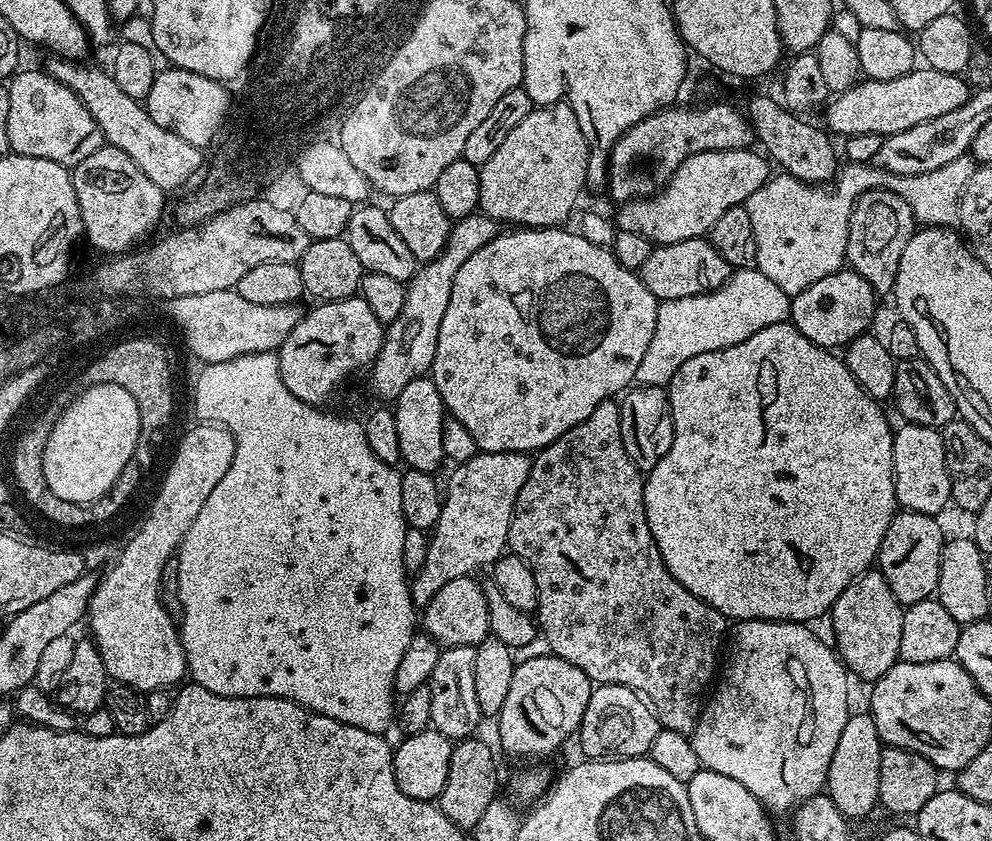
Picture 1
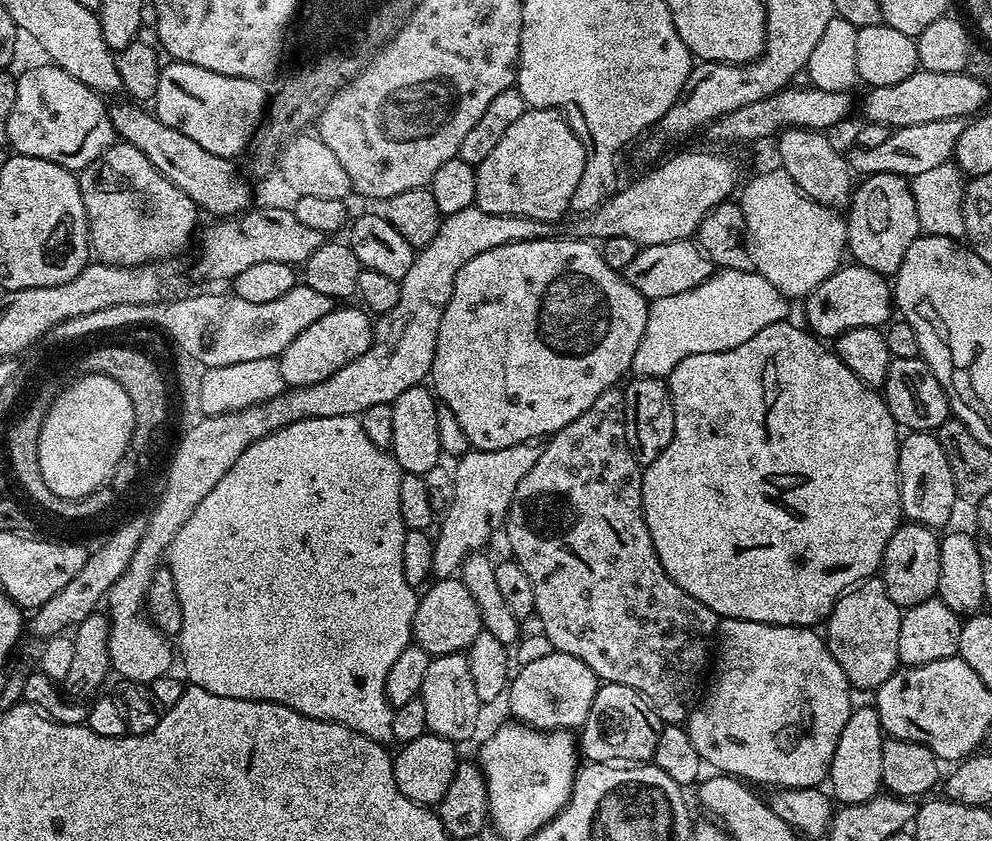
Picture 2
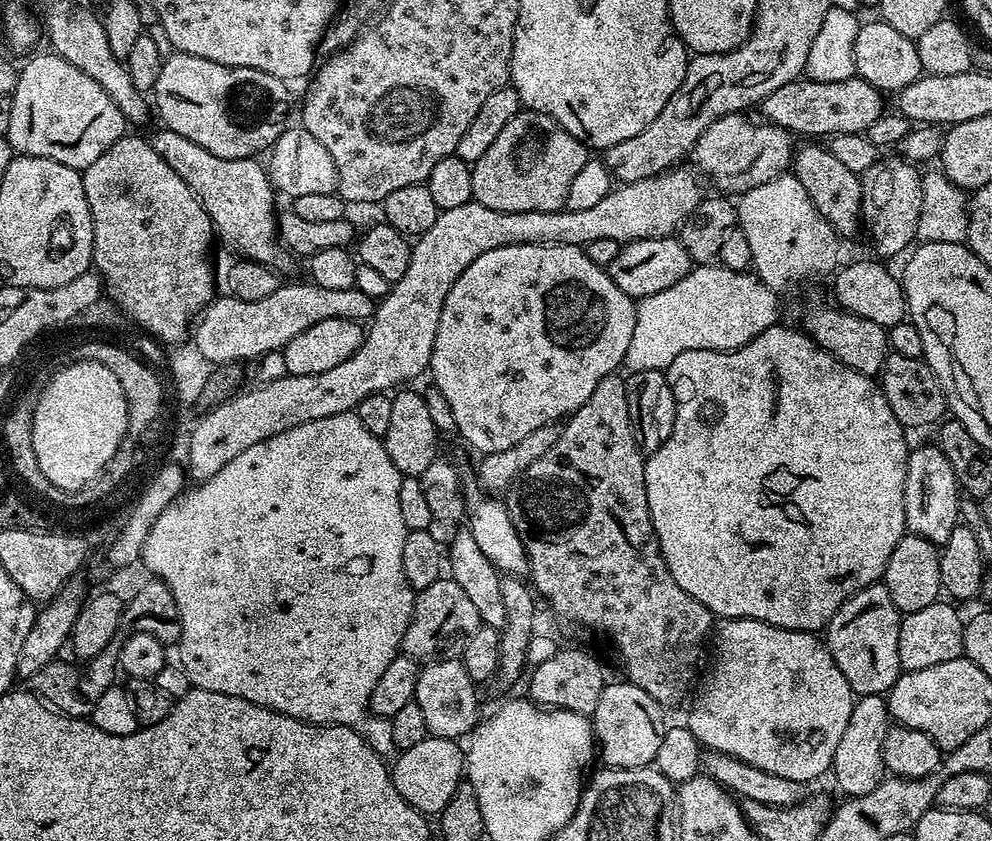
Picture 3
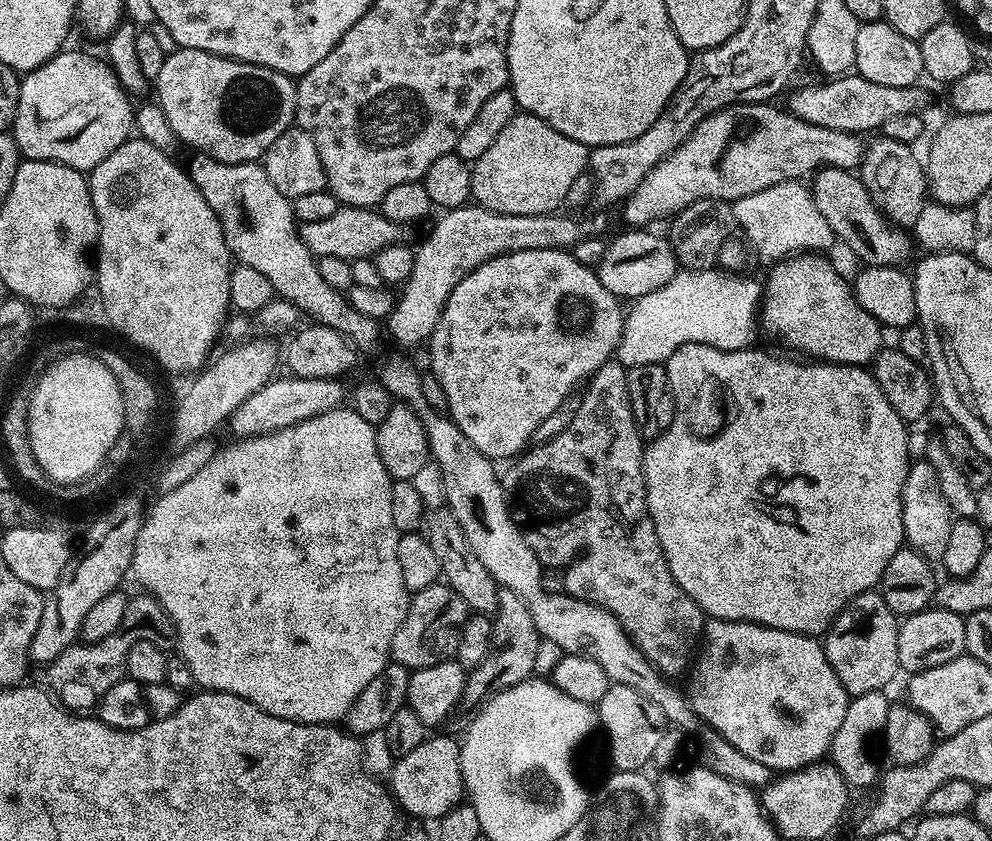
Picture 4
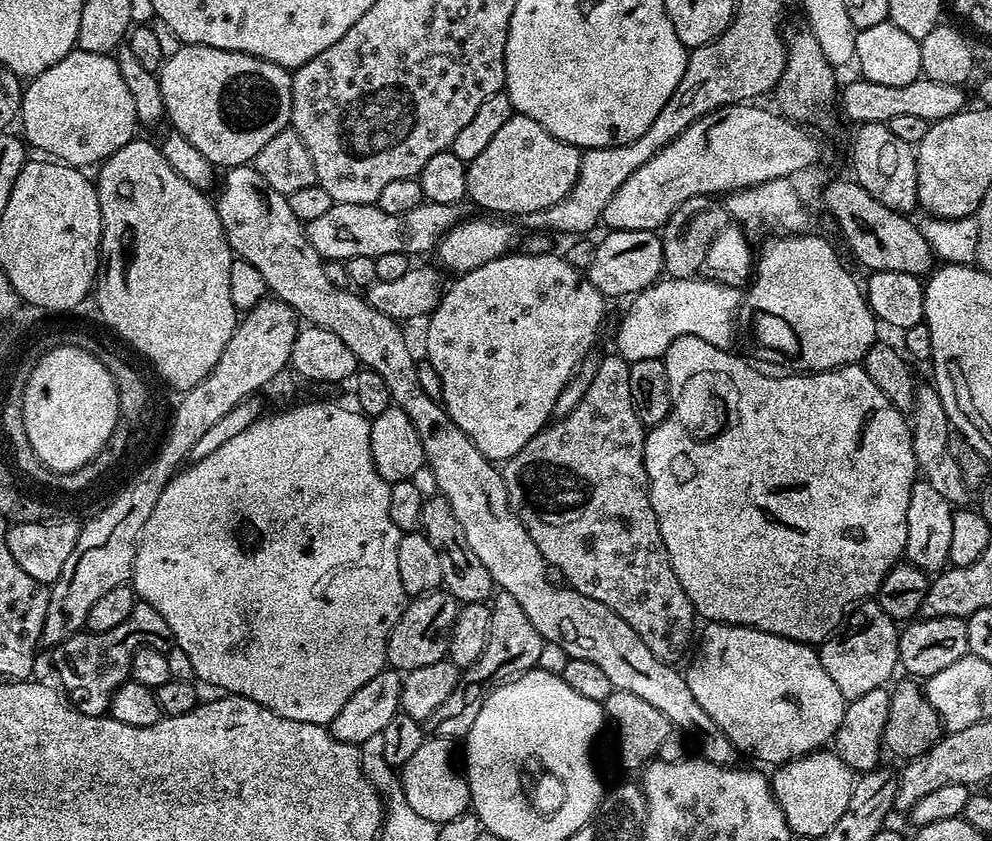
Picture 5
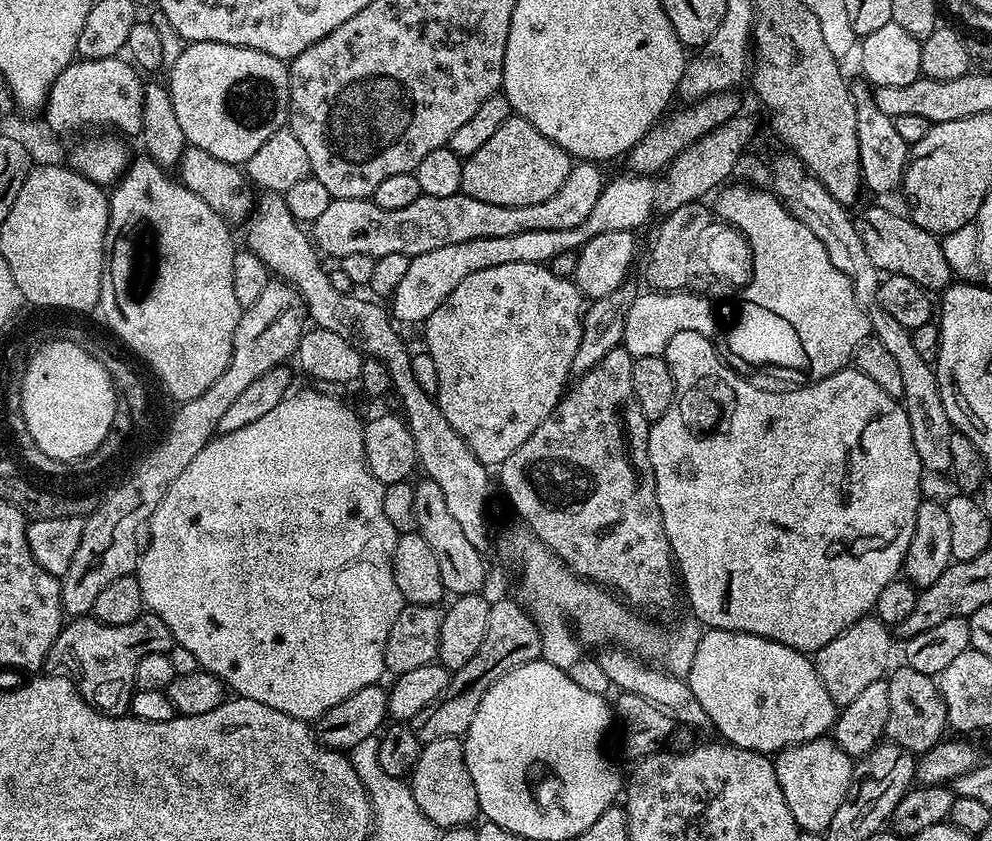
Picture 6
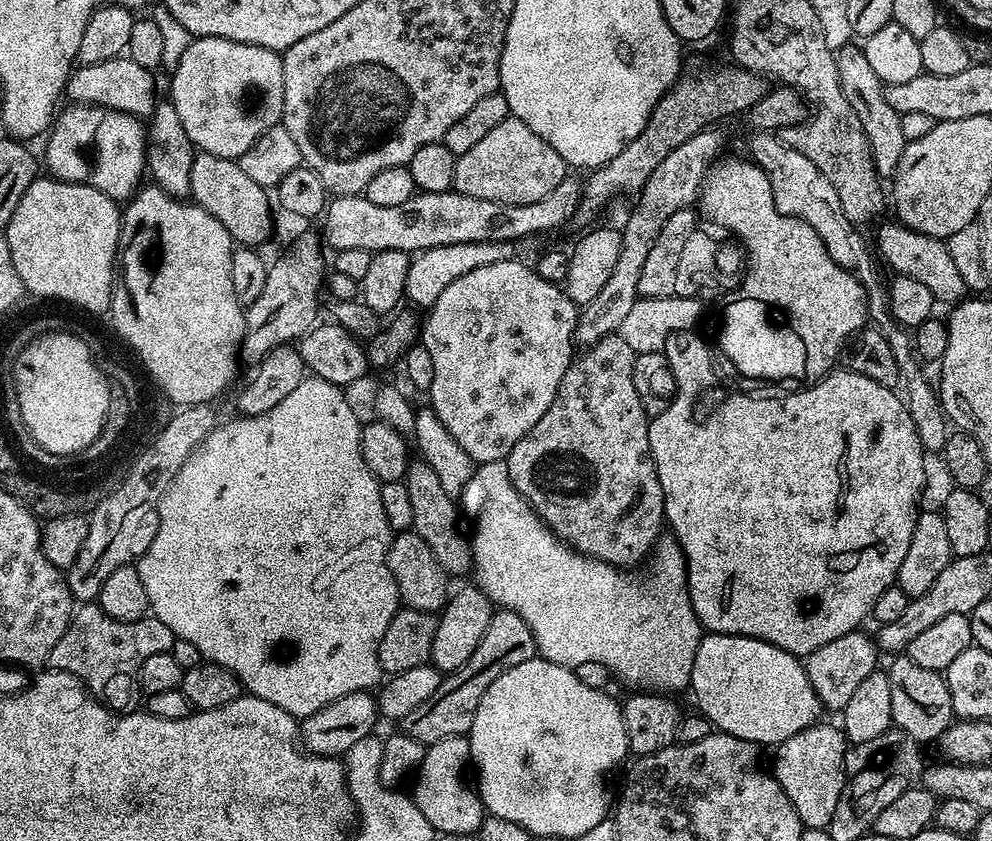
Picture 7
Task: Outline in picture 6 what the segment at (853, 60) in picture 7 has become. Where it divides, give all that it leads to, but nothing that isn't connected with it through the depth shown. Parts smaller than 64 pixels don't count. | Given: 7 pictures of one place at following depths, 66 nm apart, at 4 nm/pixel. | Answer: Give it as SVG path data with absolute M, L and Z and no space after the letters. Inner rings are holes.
M853 83L850 95L856 107L858 126L858 152L860 154L860 178L865 189L872 192L892 192L904 183L904 168L908 164L910 145L902 142L898 130L894 130L894 119L878 110L873 89L867 83Z

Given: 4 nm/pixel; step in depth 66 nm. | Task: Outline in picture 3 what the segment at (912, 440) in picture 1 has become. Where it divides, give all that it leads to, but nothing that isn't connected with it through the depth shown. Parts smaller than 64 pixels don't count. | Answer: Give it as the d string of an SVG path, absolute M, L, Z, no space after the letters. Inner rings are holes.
M928 442L921 448L913 447L908 454L906 466L906 486L904 487L904 509L906 510L905 529L911 535L926 538L930 543L942 546L946 538L961 523L960 501L962 489L956 483L954 466L942 454L935 443Z

